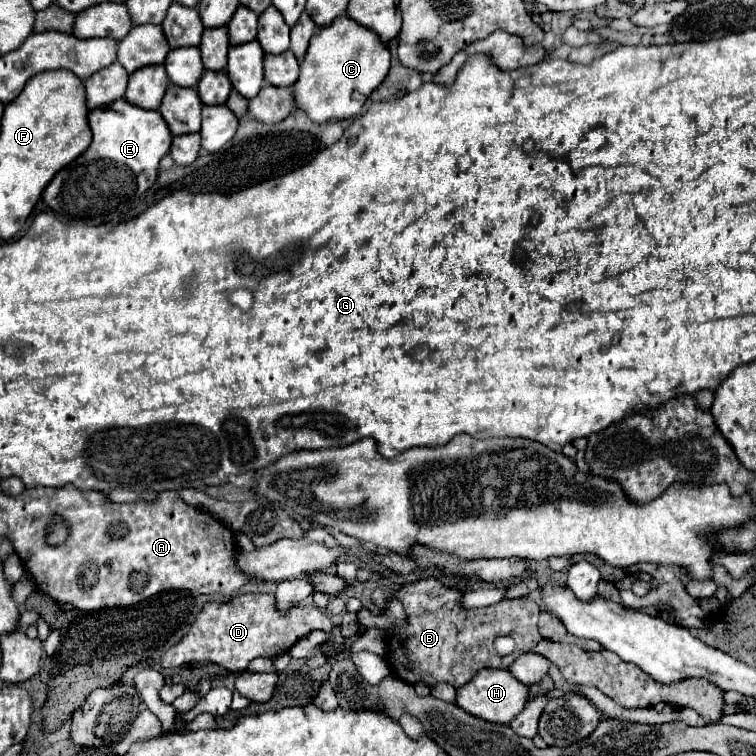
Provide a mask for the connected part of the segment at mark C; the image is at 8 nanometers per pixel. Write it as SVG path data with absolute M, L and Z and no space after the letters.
M338 17L332 25L320 27L318 33L312 35L308 53L300 63L300 77L296 85L292 85L294 103L314 123L354 117L370 93L384 81L388 69L390 53L386 43L350 17Z

